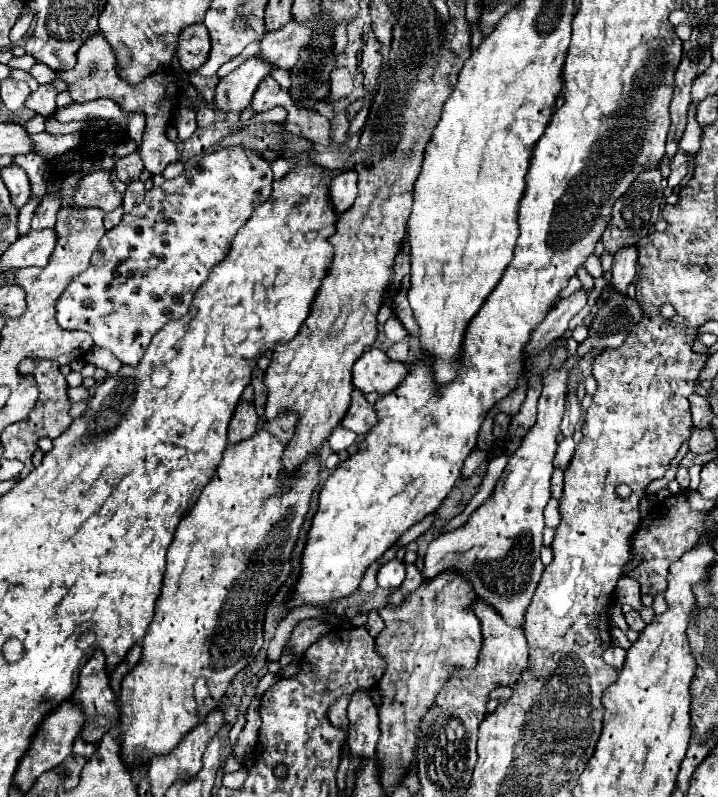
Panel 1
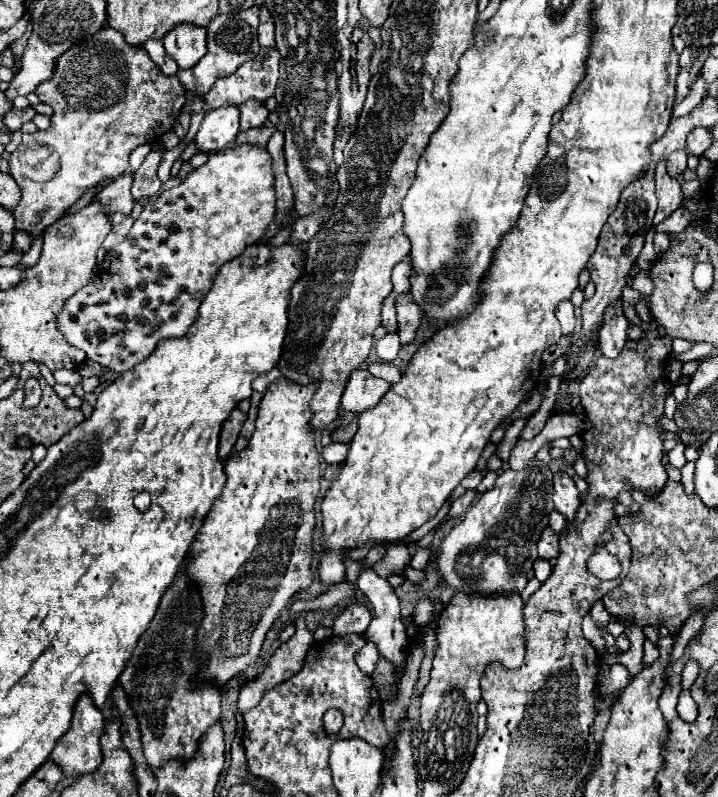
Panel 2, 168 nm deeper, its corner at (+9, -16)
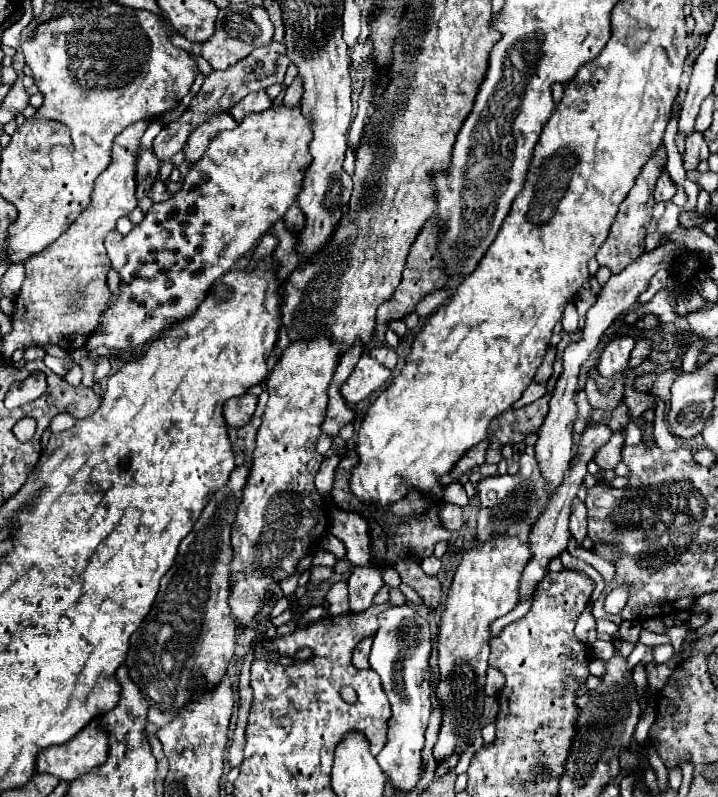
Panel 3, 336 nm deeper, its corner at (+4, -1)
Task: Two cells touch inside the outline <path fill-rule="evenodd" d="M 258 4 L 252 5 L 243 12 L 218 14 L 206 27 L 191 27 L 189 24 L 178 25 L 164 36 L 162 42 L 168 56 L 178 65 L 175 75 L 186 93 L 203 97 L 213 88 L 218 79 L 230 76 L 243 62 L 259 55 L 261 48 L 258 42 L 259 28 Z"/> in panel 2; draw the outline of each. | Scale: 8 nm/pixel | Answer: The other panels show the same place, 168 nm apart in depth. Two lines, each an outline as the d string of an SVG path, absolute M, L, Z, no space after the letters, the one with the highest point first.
M258 4L252 5L243 12L234 14L218 14L210 20L205 27L207 37L207 51L198 64L193 68L186 70L178 70L175 75L182 84L186 93L190 95L203 97L213 88L218 79L230 76L243 62L247 62L253 57L259 55L261 48L258 42L257 31L259 28Z
M178 25L164 36L162 42L168 56L176 62L180 70L193 68L207 51L205 27Z

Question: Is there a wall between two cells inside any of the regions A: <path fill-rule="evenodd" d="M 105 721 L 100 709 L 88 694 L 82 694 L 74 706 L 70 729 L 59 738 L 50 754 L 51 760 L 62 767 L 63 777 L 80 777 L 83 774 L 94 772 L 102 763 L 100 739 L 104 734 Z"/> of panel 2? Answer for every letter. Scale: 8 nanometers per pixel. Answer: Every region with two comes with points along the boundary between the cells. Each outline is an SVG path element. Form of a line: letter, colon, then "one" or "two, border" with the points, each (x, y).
A: one

